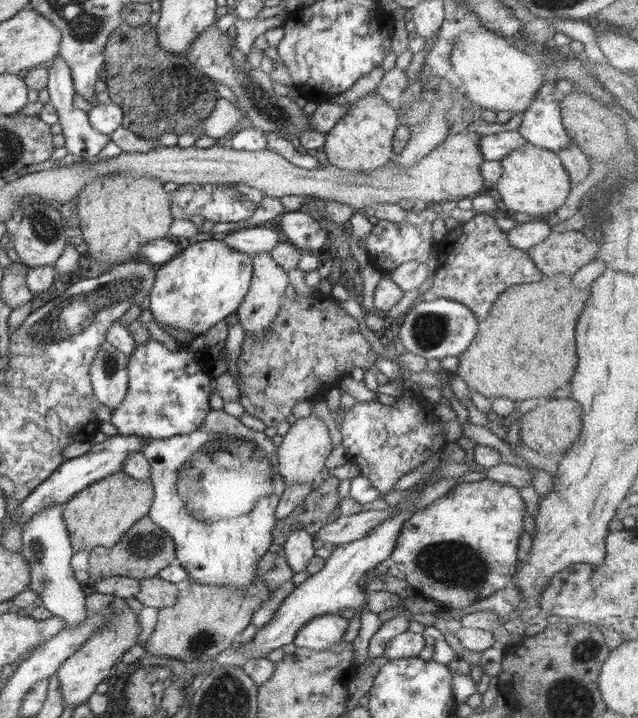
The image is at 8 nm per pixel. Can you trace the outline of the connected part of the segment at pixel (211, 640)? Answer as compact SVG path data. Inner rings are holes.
M262 573L242 589L190 581L186 589L178 591L178 601L174 606L159 608L156 629L144 649L152 655L184 660L197 667L214 664L223 650L240 639L241 633L251 624L254 611L268 599L270 593Z

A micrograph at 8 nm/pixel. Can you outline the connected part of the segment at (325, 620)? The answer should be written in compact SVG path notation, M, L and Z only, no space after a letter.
M324 614L306 622L295 635L296 647L314 651L328 649L343 639L349 620L339 614Z

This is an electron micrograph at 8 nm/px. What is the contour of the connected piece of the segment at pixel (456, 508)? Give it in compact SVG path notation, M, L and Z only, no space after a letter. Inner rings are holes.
M488 479L461 481L440 499L415 512L402 526L392 555L375 569L375 573L406 580L419 596L442 604L448 611L466 608L513 583L521 557L519 537L524 532L525 509L518 489L512 486Z

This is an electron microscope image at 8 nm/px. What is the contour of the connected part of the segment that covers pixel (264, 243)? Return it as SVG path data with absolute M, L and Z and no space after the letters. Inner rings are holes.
M265 226L238 229L221 236L221 239L230 248L243 252L248 256L254 256L258 253L270 253L274 250L276 244L287 240L282 232Z

